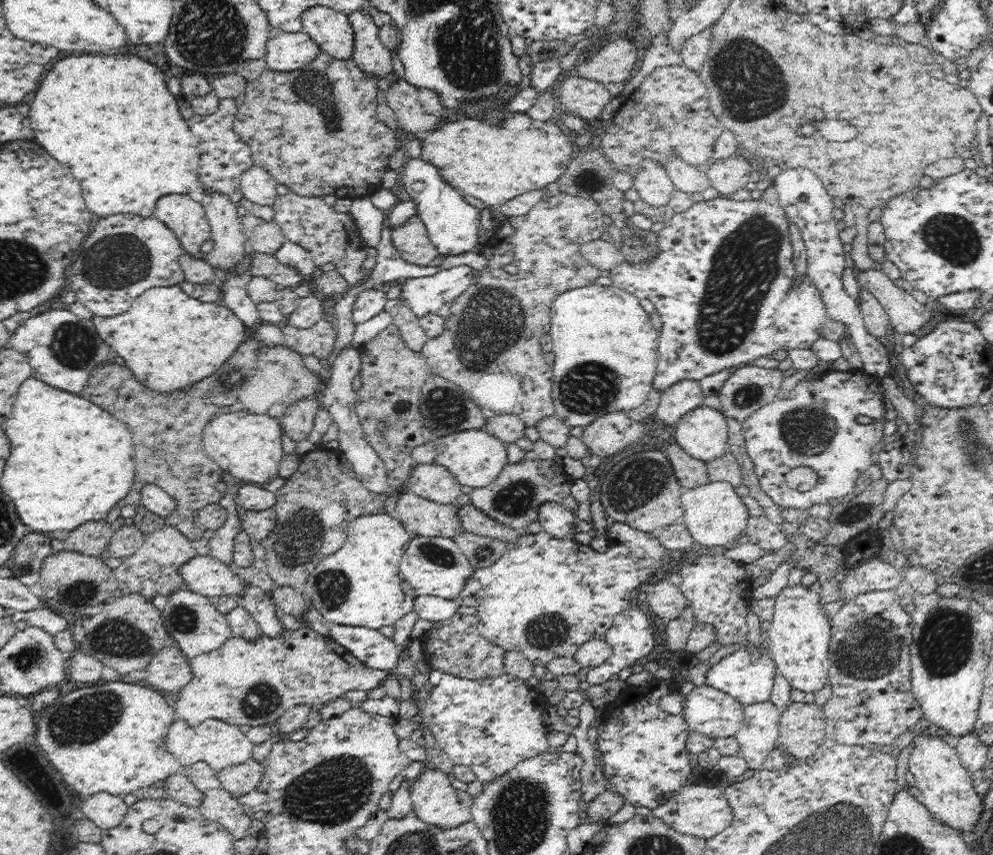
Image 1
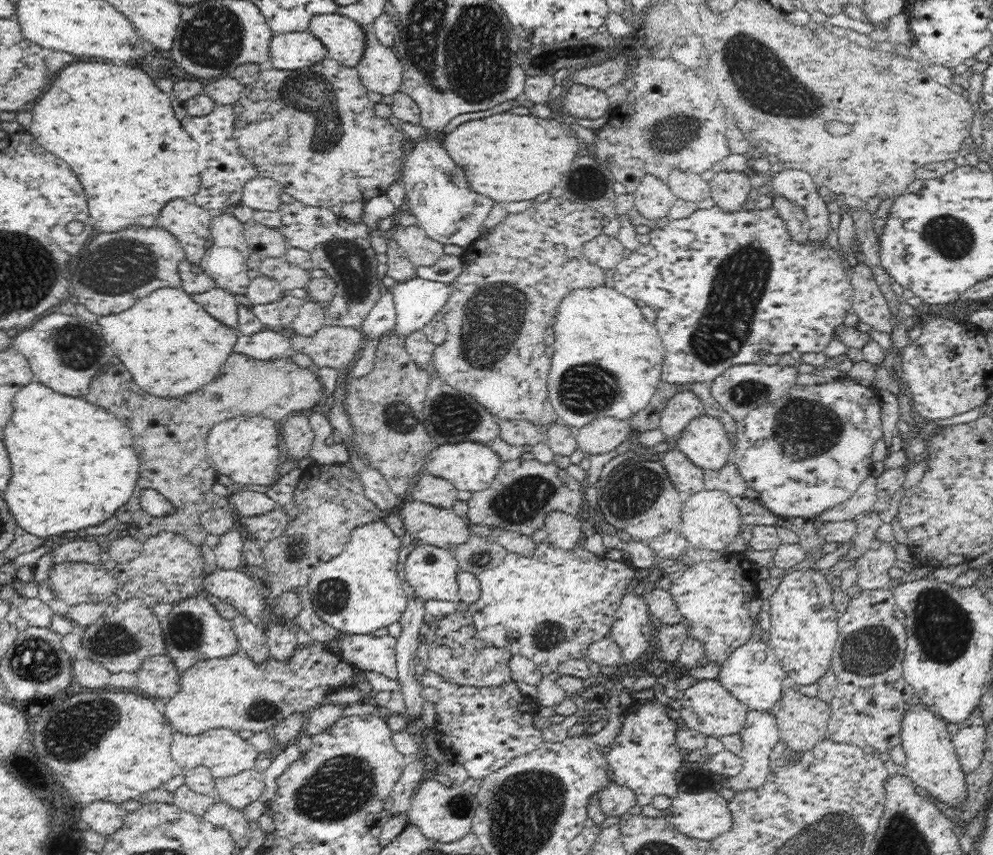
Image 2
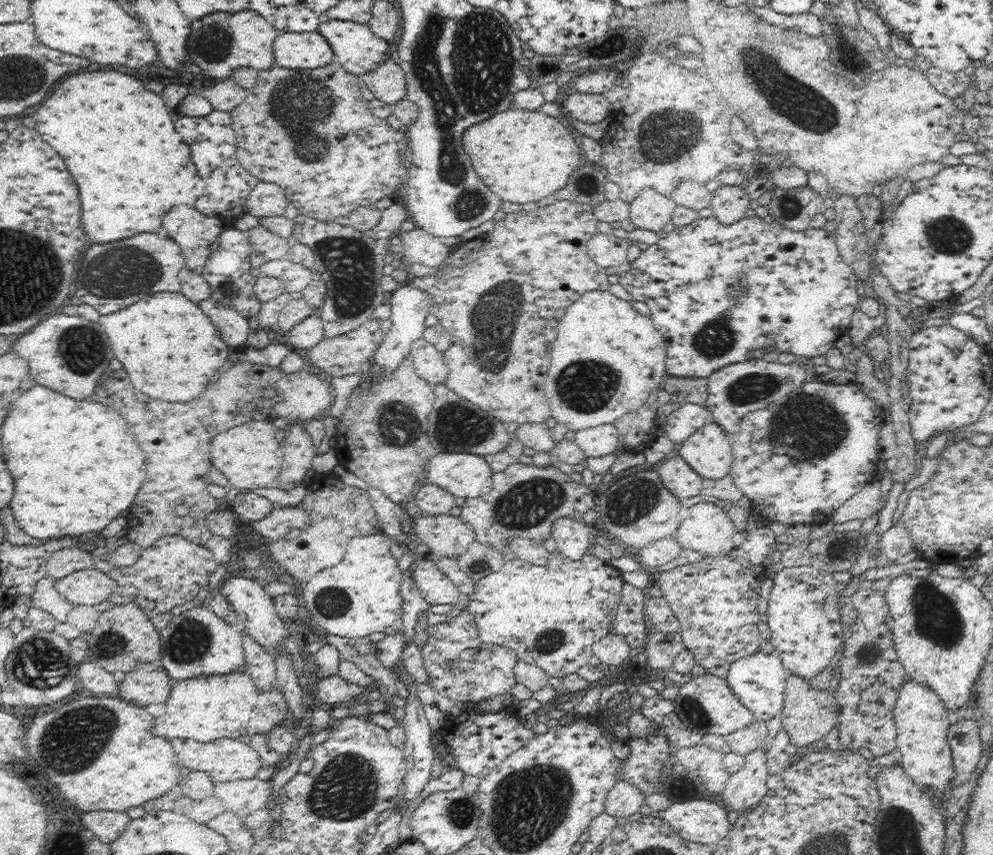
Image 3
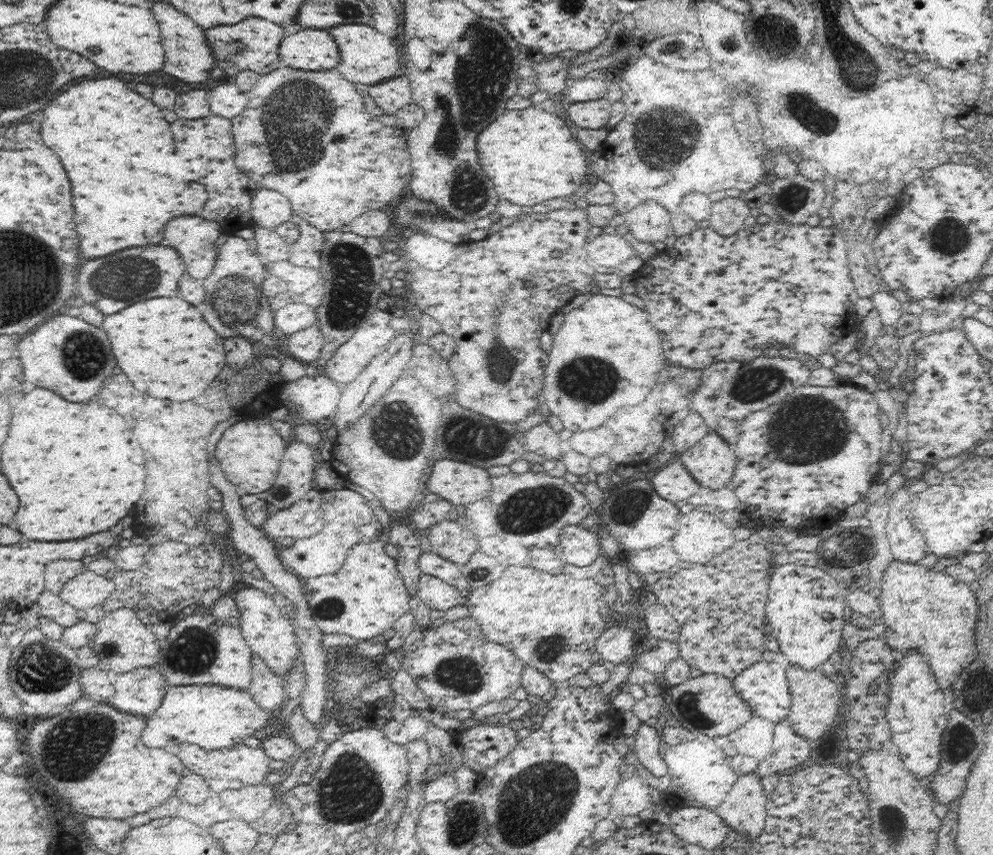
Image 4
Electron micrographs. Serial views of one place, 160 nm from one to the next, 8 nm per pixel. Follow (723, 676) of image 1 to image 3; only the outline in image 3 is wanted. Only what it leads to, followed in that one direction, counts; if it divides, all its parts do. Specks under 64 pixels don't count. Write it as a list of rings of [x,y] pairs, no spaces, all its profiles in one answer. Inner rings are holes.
[[[754,654],[748,658],[737,660],[730,668],[727,674],[727,682],[730,684],[732,692],[737,696],[746,708],[756,714],[756,720],[770,720],[782,710],[784,704],[784,686],[786,686],[786,668],[782,666],[780,658],[770,654]]]

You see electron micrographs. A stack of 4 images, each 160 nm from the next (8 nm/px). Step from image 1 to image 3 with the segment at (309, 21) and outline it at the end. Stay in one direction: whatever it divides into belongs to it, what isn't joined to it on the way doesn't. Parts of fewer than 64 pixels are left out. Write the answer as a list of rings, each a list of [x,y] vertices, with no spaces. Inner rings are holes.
[[[330,20],[320,24],[318,32],[328,40],[334,52],[335,61],[338,61],[345,72],[352,76],[360,78],[366,76],[366,74],[374,72],[384,61],[391,58],[393,45],[376,36],[368,25],[346,20]]]

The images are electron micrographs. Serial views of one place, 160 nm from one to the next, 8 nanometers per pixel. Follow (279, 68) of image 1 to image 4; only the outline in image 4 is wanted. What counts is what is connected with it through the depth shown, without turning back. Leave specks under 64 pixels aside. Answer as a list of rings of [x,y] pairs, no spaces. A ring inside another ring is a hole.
[[[294,29],[282,40],[279,48],[283,65],[308,71],[336,68],[340,49],[330,32],[318,29]]]

